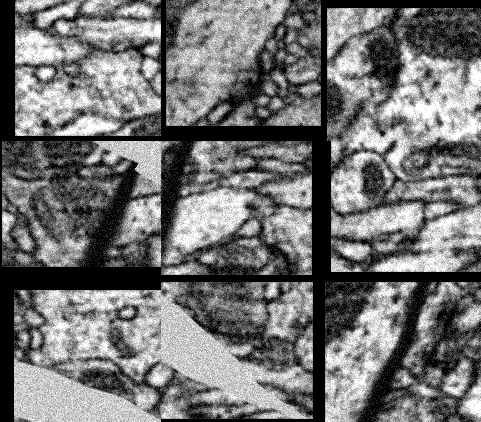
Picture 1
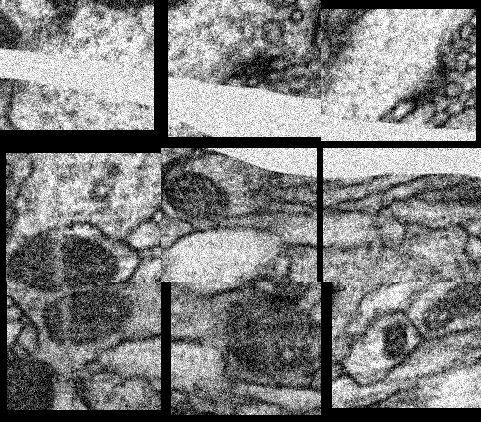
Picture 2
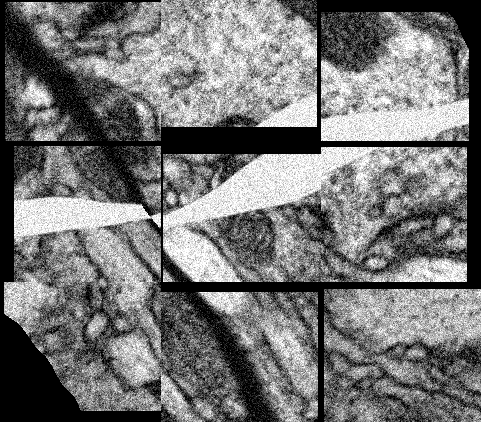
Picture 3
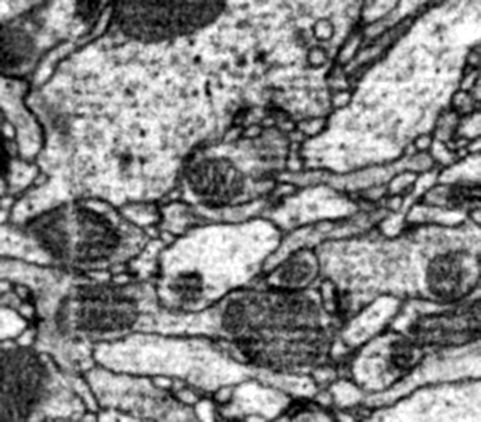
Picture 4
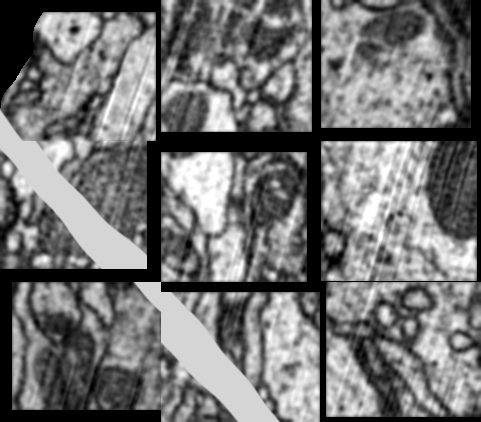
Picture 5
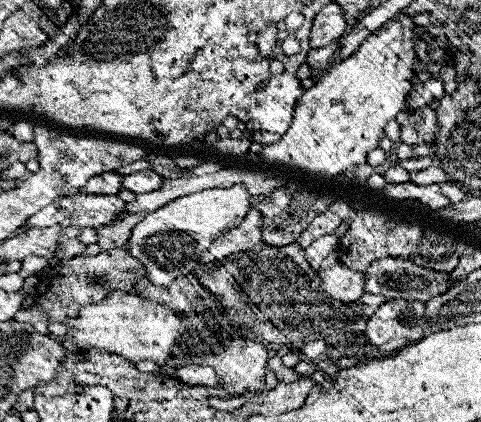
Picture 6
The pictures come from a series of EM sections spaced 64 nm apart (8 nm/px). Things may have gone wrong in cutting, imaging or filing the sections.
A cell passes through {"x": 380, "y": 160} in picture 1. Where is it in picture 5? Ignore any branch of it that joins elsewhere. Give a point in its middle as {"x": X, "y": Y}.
{"x": 56, "y": 307}

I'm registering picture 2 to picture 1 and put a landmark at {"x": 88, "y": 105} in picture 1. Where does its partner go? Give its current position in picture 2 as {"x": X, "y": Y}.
{"x": 413, "y": 280}

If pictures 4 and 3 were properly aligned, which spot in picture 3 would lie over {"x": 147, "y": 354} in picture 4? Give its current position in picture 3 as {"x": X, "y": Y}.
{"x": 111, "y": 253}

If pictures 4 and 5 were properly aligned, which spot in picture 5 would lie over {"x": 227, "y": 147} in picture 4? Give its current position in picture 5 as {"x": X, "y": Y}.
{"x": 299, "y": 220}

